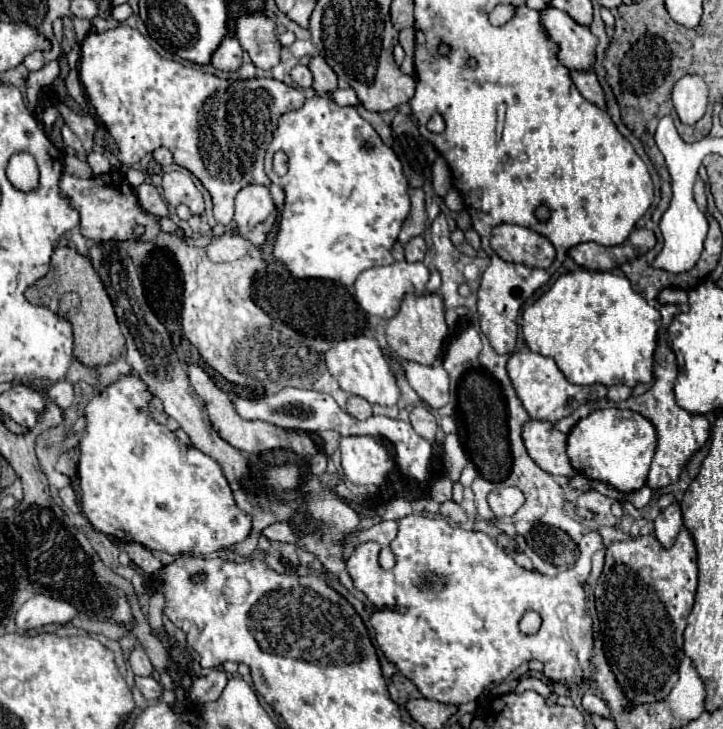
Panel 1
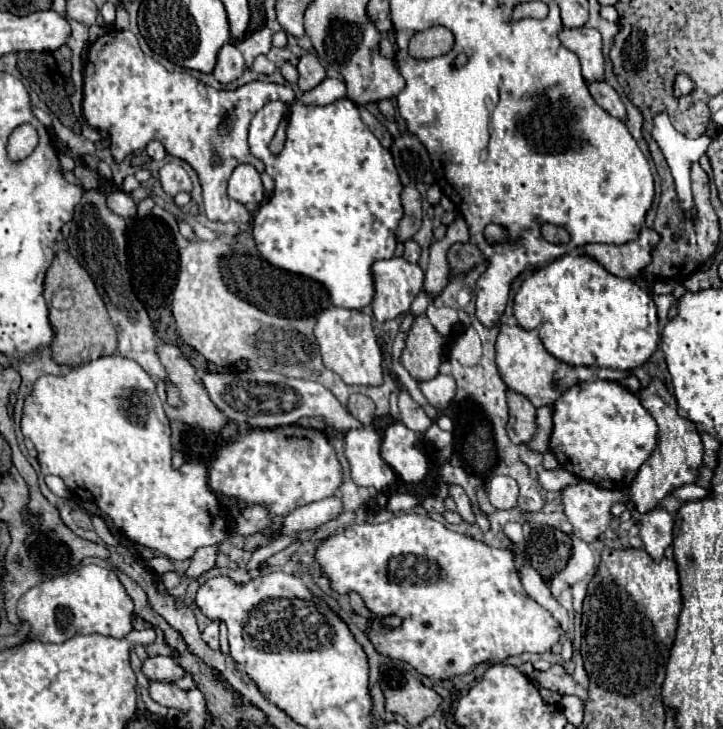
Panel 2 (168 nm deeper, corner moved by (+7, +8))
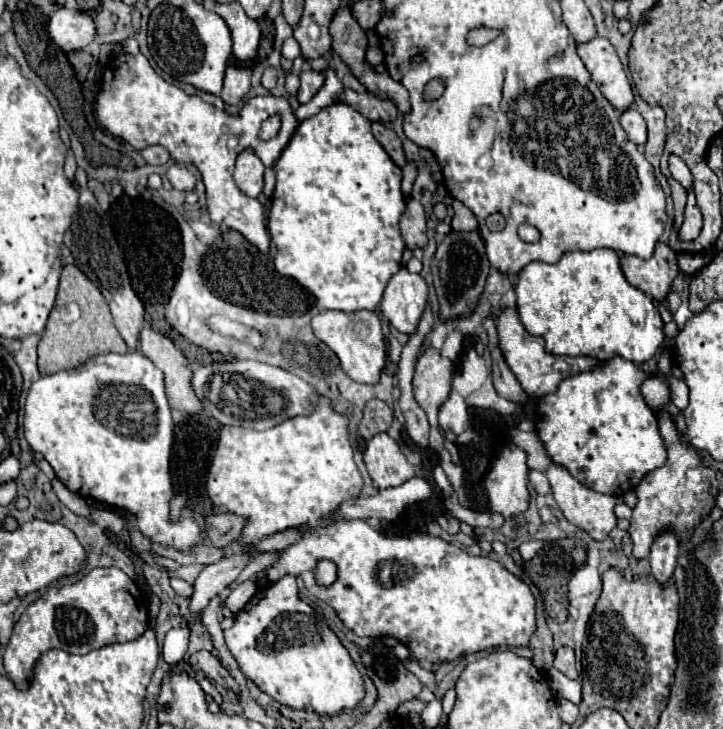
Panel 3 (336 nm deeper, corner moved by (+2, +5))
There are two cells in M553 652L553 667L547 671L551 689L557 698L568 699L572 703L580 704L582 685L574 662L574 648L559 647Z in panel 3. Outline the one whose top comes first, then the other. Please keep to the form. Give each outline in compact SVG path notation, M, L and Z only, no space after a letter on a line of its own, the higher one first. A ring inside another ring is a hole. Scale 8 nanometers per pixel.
M559 647L554 652L554 661L553 667L557 669L557 671L561 671L568 677L569 679L577 679L579 678L579 673L576 671L575 665L575 655L573 647Z
M551 668L547 671L551 689L557 698L568 699L572 703L580 704L582 700L582 685L580 678L569 679L561 671Z

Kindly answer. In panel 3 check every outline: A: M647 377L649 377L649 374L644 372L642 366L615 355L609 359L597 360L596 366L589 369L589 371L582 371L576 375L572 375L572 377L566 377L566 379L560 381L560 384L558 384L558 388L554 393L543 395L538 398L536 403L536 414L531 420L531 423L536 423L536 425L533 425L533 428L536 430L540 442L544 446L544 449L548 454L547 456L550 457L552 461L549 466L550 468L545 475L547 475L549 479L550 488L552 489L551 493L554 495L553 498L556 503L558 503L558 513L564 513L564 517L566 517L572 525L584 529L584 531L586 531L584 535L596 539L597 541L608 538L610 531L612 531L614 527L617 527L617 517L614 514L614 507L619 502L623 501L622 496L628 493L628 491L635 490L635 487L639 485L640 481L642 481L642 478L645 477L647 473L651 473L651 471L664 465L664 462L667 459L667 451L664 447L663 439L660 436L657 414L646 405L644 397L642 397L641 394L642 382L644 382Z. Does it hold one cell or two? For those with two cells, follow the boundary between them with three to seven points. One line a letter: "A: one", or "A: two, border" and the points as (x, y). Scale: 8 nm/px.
A: two, border (551, 463), (560, 464), (580, 482), (598, 492), (621, 496)

